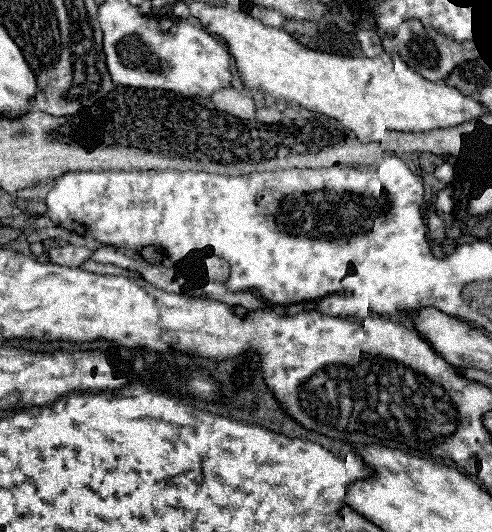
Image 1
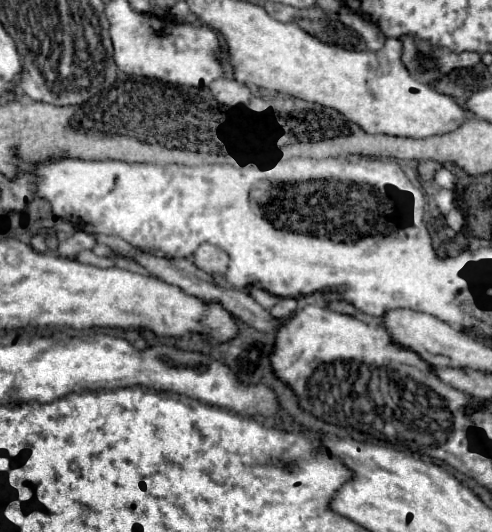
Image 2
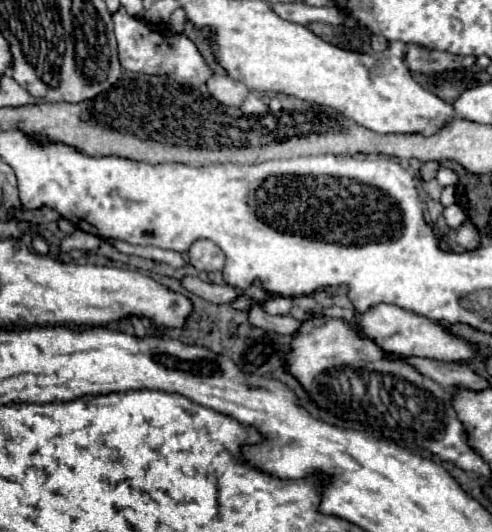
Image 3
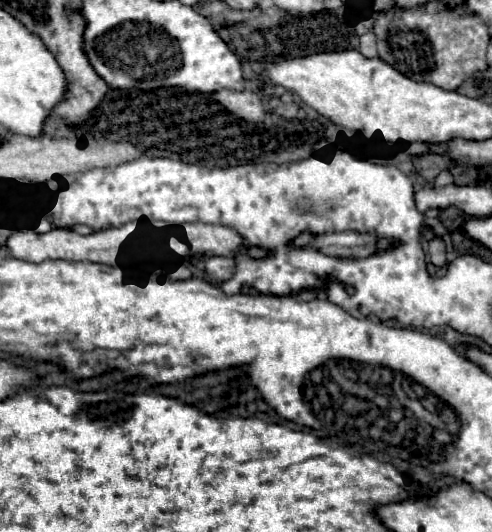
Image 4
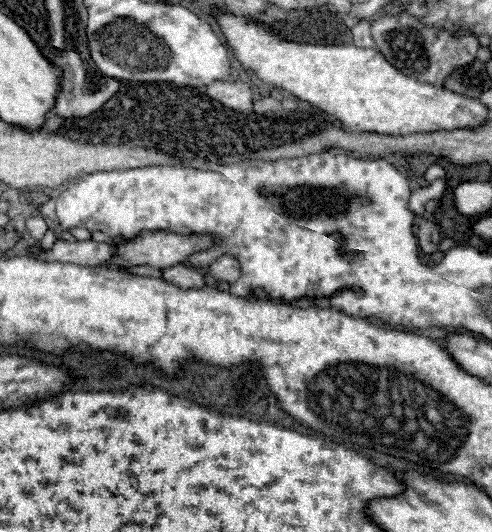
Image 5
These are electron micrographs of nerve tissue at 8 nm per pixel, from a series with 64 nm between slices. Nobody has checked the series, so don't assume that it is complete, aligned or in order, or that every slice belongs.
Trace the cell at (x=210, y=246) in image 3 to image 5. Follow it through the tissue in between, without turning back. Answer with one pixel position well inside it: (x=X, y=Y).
(x=226, y=269)

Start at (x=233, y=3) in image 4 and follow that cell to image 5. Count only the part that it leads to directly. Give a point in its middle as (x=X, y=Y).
(x=244, y=2)

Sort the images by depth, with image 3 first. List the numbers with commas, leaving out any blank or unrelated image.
3, 2, 1, 5, 4

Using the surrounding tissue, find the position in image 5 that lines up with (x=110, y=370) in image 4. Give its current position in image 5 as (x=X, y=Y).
(x=118, y=375)

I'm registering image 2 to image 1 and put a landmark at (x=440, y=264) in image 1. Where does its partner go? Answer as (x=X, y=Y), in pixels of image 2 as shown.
(x=439, y=271)

